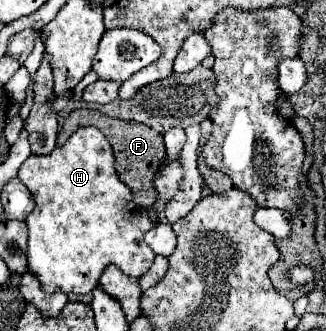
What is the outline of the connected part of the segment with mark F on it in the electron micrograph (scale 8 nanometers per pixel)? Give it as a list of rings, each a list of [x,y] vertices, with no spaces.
[[[80,108],[74,110],[62,124],[62,130],[58,132],[58,146],[62,146],[78,126],[98,126],[100,132],[108,138],[112,150],[114,150],[114,158],[116,158],[116,172],[120,176],[120,180],[132,190],[134,194],[134,202],[142,208],[148,208],[148,204],[152,204],[152,172],[156,172],[156,164],[160,164],[160,160],[166,156],[166,148],[162,142],[162,134],[158,134],[154,128],[134,122],[134,120],[120,120],[120,118],[112,118],[106,114],[100,114],[98,110],[92,108]]]

